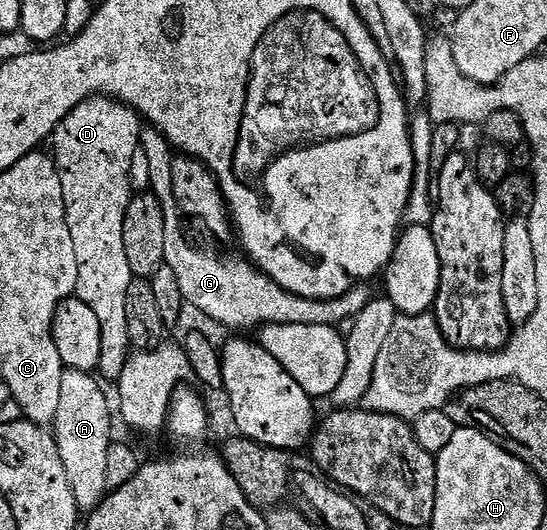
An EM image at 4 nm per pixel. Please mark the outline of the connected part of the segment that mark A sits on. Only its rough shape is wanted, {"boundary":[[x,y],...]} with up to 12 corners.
{"boundary":[[66,369],[51,423],[78,511],[106,496],[111,398]]}

